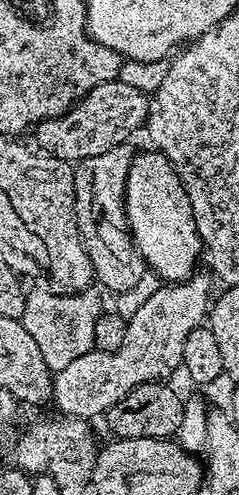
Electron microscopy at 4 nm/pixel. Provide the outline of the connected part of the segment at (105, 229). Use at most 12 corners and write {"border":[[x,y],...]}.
{"border":[[131,144],[75,166],[76,222],[112,295],[146,266],[124,210]]}

